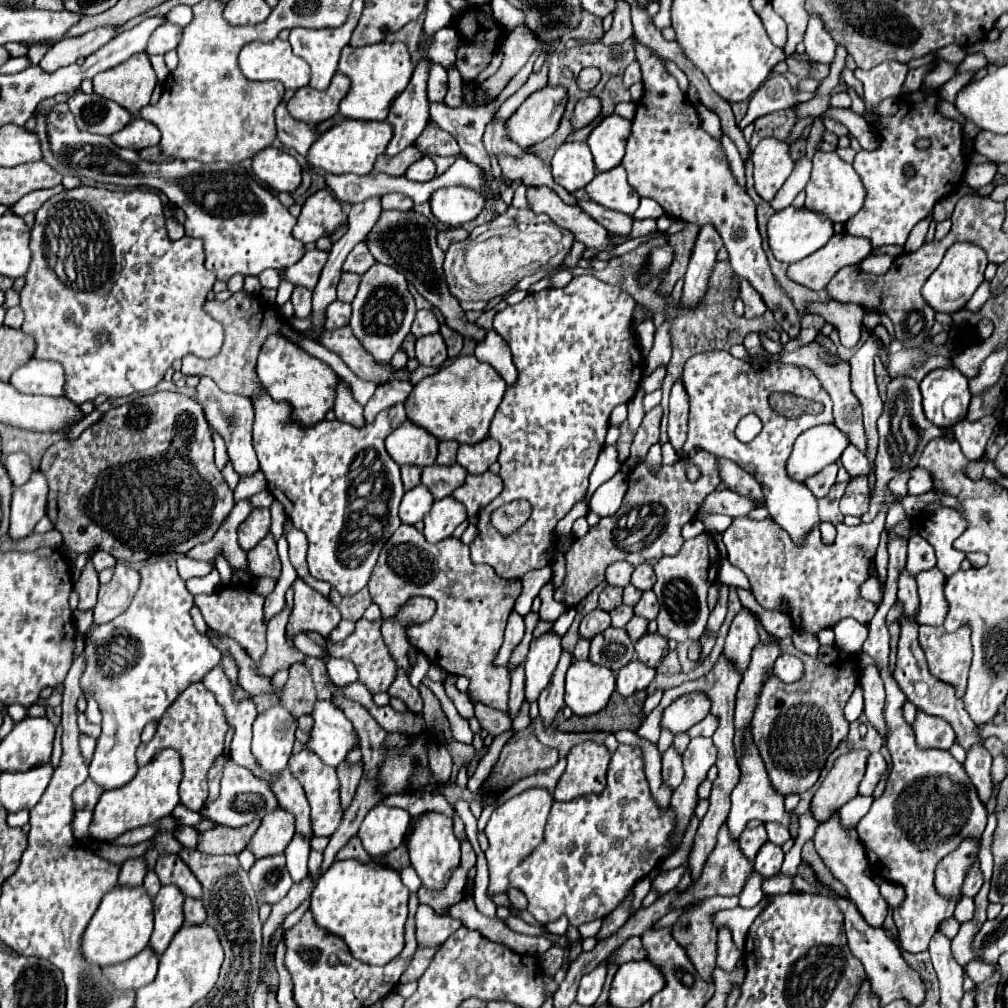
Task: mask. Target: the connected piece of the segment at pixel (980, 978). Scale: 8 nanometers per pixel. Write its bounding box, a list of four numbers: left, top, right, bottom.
[964,962,996,984]

